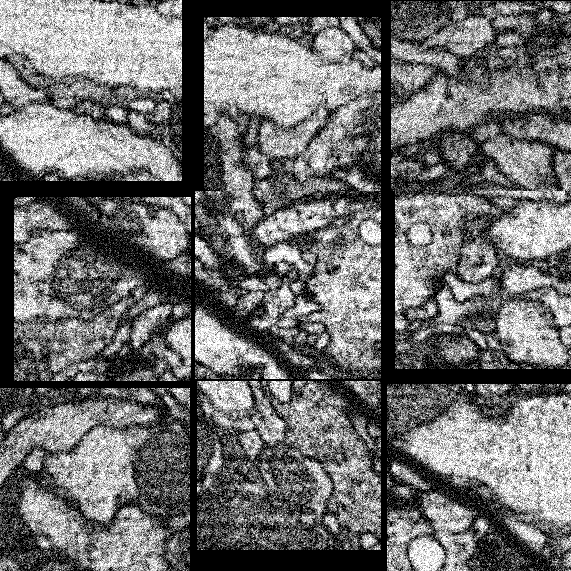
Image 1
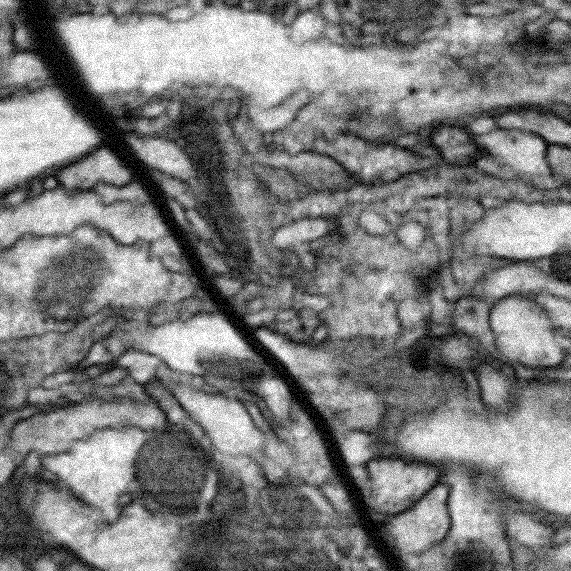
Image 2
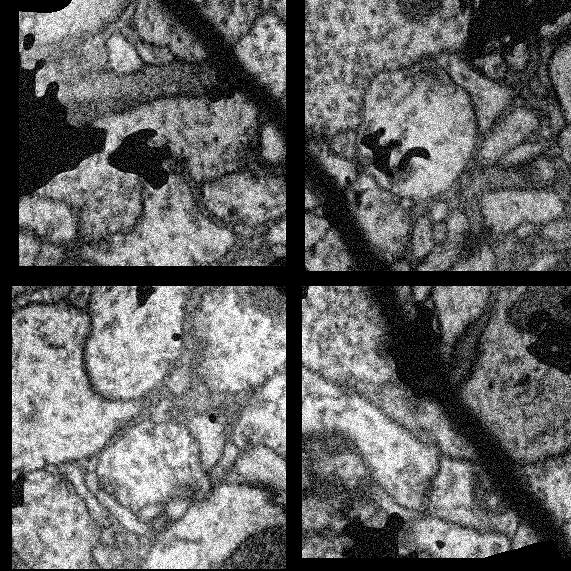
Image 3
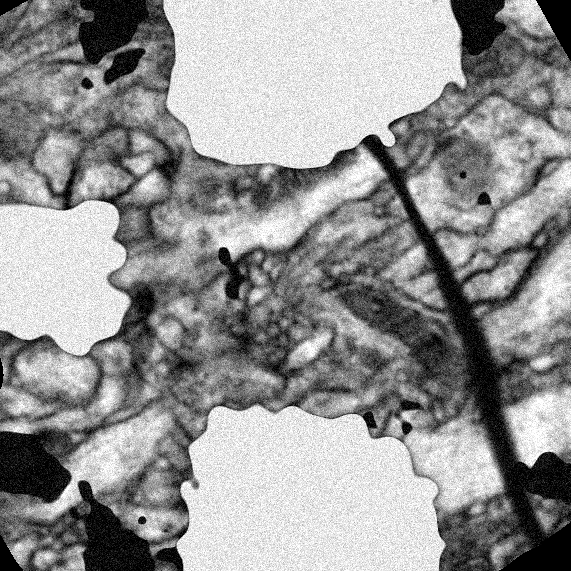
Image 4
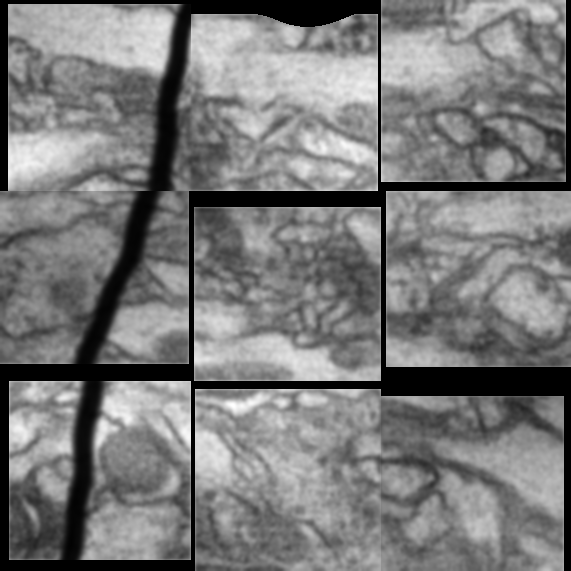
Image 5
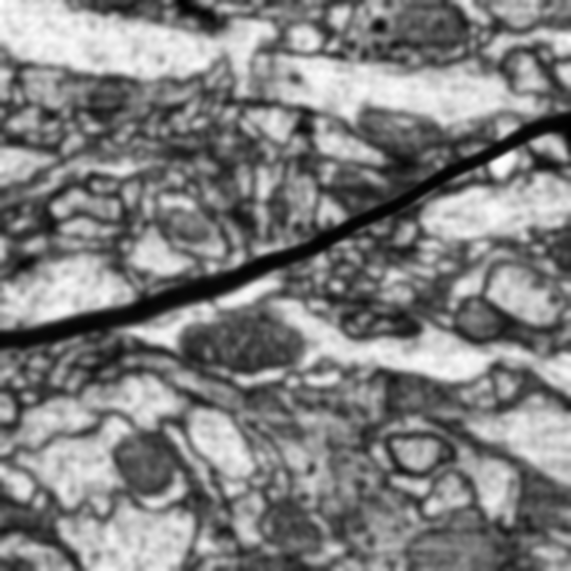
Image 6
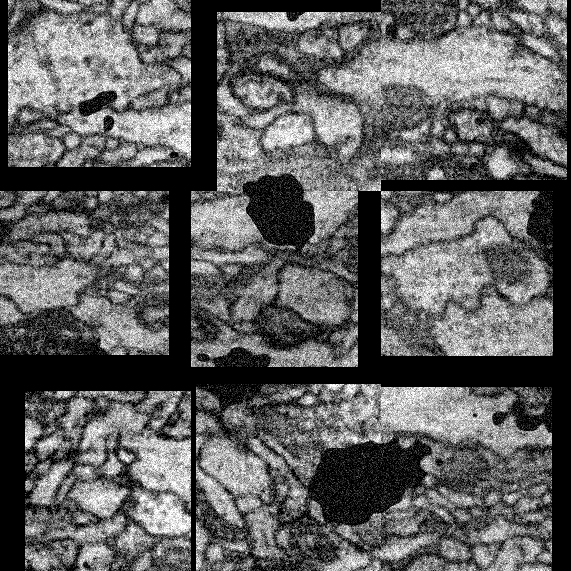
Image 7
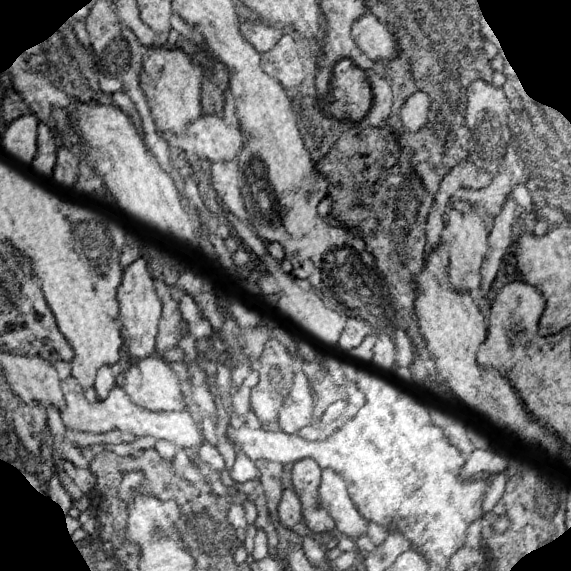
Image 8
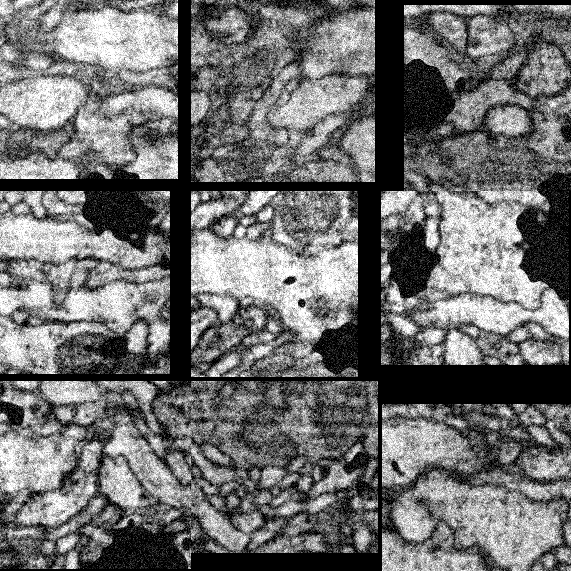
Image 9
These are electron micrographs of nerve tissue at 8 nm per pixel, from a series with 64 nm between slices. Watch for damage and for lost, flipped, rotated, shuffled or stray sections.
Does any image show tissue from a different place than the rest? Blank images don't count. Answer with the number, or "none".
3

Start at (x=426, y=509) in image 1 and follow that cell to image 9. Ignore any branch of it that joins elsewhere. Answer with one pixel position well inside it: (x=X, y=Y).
(x=515, y=121)

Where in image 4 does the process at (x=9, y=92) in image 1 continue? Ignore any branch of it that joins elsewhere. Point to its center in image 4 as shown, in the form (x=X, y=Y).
(x=551, y=355)

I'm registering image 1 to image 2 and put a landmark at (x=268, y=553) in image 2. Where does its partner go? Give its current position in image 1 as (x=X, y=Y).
(x=272, y=526)

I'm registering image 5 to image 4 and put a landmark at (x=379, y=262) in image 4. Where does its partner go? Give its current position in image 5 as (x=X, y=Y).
(x=180, y=237)

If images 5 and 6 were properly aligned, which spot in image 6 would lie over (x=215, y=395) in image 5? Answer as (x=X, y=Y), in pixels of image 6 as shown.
(x=224, y=367)

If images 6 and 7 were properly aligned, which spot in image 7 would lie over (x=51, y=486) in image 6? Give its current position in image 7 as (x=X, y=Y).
(x=418, y=285)

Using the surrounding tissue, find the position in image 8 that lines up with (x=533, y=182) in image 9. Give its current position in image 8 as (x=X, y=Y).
(x=436, y=19)

